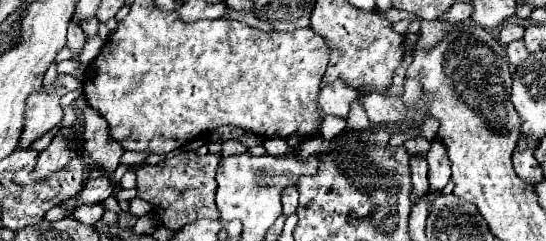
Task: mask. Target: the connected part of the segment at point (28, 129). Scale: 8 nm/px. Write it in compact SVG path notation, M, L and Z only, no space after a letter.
M58 74L54 86L50 86L50 88L42 86L34 94L30 94L30 98L26 102L26 126L24 126L22 138L18 142L18 150L28 148L34 140L38 140L50 128L60 124L60 120L64 116L60 98L78 88L82 88L82 84L74 76Z

